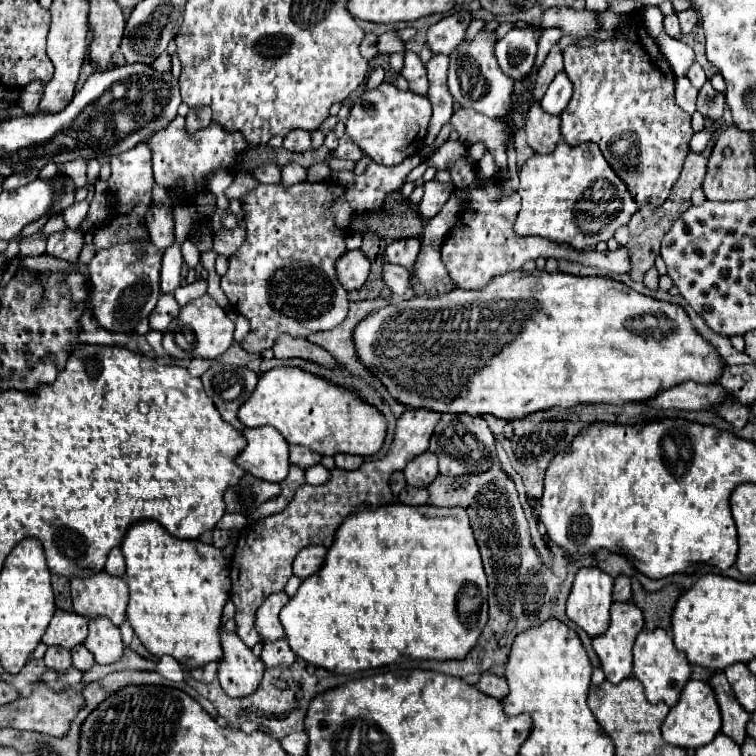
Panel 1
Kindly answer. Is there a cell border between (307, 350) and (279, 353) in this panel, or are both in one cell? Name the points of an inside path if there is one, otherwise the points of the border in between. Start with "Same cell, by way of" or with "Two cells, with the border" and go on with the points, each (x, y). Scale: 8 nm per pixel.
Same cell, by way of (293, 350)

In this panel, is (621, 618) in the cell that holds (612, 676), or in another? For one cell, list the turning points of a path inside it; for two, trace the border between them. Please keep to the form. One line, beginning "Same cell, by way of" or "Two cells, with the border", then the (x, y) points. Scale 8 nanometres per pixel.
Same cell, by way of (619, 675), (613, 660), (630, 638)

